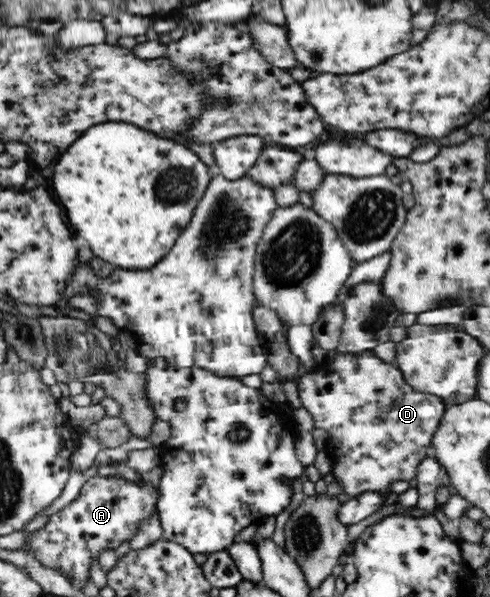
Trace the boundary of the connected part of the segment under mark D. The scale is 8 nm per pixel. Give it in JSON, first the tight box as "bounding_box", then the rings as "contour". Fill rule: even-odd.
{"bounding_box":[296,350,446,500],"contour":[[[374,350],[359,354],[338,353],[318,365],[312,373],[305,373],[296,383],[303,407],[311,413],[315,427],[328,431],[330,472],[333,481],[339,483],[342,492],[349,498],[371,491],[391,500],[390,489],[394,483],[409,482],[416,477],[417,468],[428,457],[432,434],[440,423],[446,405],[439,397],[416,391],[406,383],[396,363],[384,362]]]}

